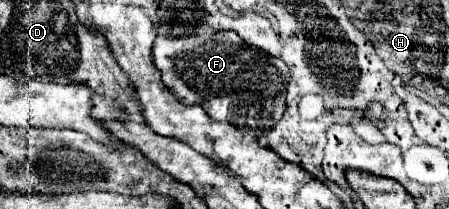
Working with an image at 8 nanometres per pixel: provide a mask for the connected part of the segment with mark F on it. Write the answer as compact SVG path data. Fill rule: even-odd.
M216 32L212 36L164 38L156 36L152 60L162 74L166 88L186 106L202 106L214 120L228 120L238 130L264 136L286 110L286 88L290 72L282 60L248 46L236 32Z

